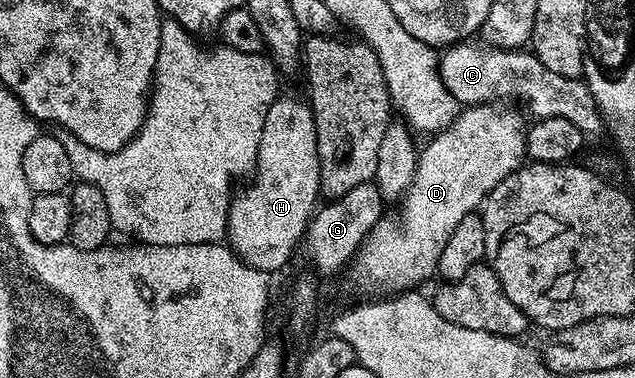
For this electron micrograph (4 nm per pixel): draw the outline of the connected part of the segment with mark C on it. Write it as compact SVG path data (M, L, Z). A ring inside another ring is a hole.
M461 42L443 49L439 53L439 71L442 82L460 106L474 104L495 104L509 102L508 100L524 100L524 104L533 112L536 120L542 118L566 118L566 122L574 122L578 130L592 134L602 128L600 107L594 102L587 84L583 79L562 78L562 74L554 74L554 70L546 70L536 53L531 50L509 50L506 48L491 48L483 42Z

